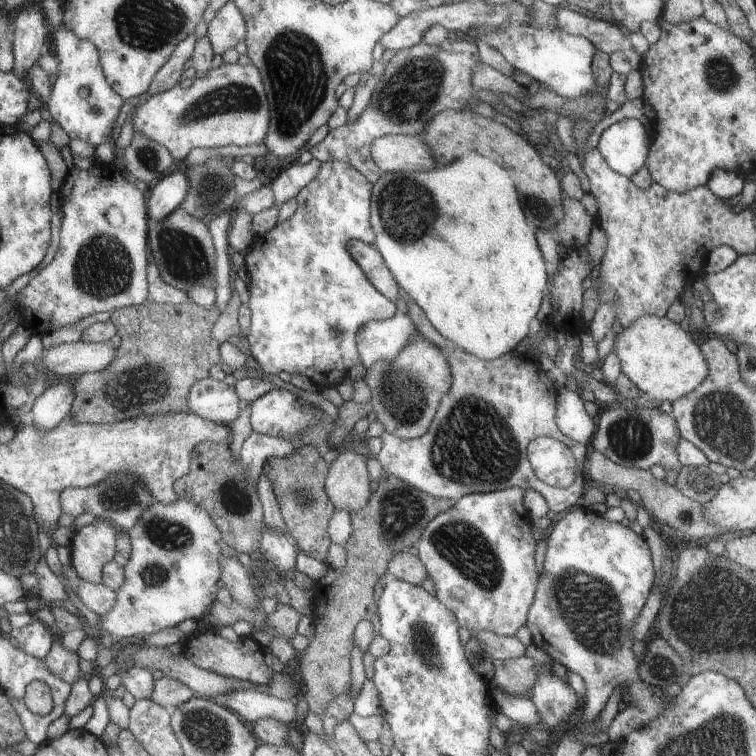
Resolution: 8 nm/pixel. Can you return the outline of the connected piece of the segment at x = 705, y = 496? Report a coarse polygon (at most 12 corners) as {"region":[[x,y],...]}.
{"region":[[682,466],[675,486],[704,505],[723,484],[707,466]]}

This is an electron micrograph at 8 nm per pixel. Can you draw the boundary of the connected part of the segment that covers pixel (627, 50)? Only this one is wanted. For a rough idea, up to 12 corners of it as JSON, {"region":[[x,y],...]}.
{"region":[[559,9],[558,29],[585,37],[605,54],[624,52],[632,70],[642,57],[617,24]]}

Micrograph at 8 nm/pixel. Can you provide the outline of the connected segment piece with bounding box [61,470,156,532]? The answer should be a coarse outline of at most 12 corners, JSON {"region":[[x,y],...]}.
{"region":[[120,472],[66,488],[62,513],[134,528],[156,504],[140,478]]}

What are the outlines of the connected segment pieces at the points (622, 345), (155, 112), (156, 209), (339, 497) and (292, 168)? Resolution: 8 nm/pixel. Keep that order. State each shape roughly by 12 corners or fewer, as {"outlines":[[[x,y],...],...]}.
{"outlines":[[[667,316],[615,338],[621,372],[658,402],[710,374],[698,344]],[[224,63],[140,102],[135,132],[175,161],[264,144],[256,65]],[[182,172],[148,189],[150,228],[181,208],[189,195]],[[349,444],[326,476],[338,510],[362,510],[370,499],[366,458]],[[294,161],[267,178],[274,206],[295,198],[316,178],[321,163]]]}

